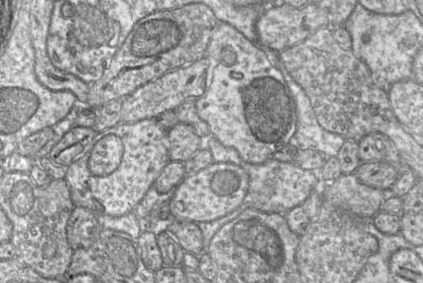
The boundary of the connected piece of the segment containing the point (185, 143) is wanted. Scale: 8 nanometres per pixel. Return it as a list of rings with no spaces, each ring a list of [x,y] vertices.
[[[178,122],[167,131],[167,148],[171,161],[184,163],[204,146],[204,142],[205,139],[186,123]]]

